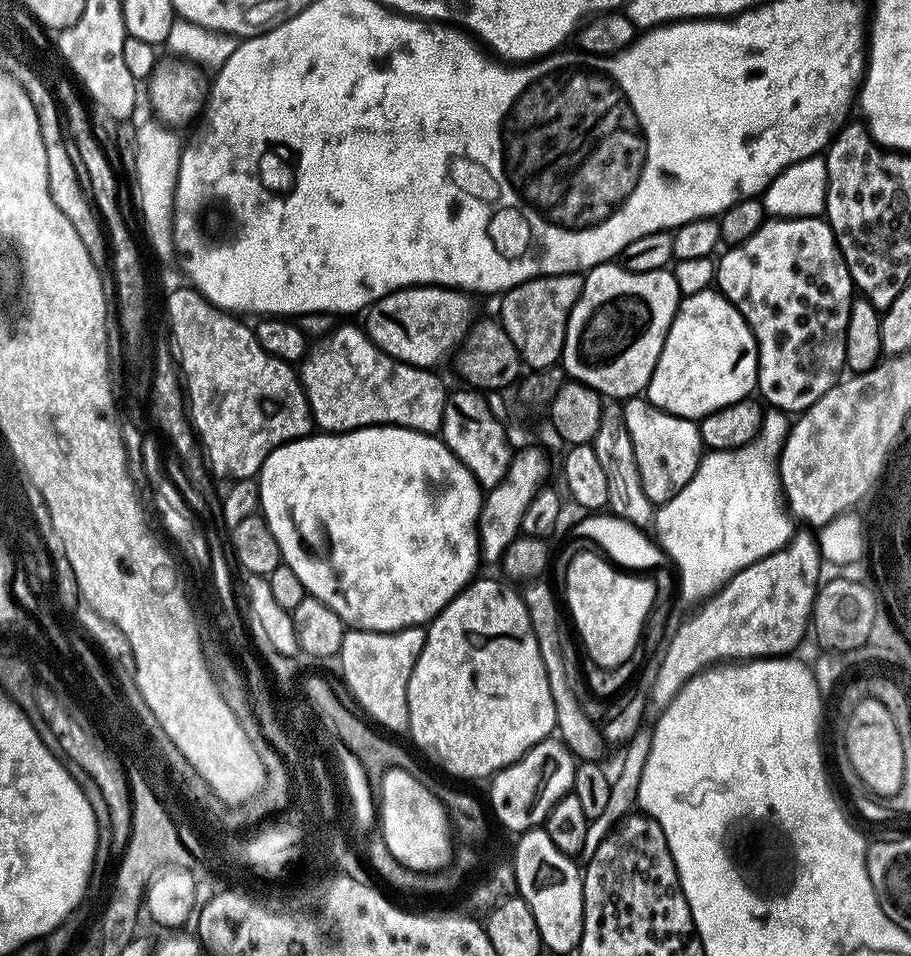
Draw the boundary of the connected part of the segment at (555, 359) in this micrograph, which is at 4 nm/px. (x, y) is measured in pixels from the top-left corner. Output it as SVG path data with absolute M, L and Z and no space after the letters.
M581 273L554 274L522 282L499 297L498 323L510 334L525 369L551 368L561 363L570 310L574 310L583 285Z

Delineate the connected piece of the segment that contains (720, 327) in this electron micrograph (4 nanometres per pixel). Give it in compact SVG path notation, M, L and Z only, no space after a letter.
M707 288L683 297L674 314L674 322L670 322L658 362L648 379L647 400L663 412L699 422L706 414L722 410L722 406L749 399L757 391L757 382L758 346L746 318L742 318L738 309L719 290Z

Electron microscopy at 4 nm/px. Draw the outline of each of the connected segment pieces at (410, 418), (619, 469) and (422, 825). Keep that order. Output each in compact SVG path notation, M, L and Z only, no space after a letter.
M344 324L341 328L326 333L317 344L315 341L298 364L300 384L304 387L312 411L312 423L321 433L353 432L379 424L393 424L399 428L429 434L439 433L446 387L436 374L427 368L415 368L406 362L390 358L390 354L378 350L378 346L370 342L363 327L356 325L355 328L352 324Z
M605 401L603 416L591 446L606 477L607 511L638 527L649 527L654 520L654 506L642 490L637 463L634 462L633 443L626 433L623 424L623 407L619 401Z
M389 768L379 777L378 835L401 864L415 871L434 872L451 860L454 832L448 823L448 811L444 808L443 799L439 795L435 796L417 776L415 771Z

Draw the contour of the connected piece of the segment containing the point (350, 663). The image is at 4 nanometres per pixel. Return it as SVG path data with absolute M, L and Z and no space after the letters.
M420 626L403 628L397 632L348 630L344 633L342 646L338 653L340 672L344 675L344 680L348 683L353 698L360 703L359 711L373 725L381 724L381 726L376 726L383 729L385 733L407 733L406 686L410 682L414 662L425 642L426 631Z

